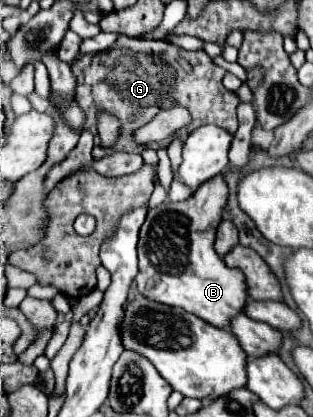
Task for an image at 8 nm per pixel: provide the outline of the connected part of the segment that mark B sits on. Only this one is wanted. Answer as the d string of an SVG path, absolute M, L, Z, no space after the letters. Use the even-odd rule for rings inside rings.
M222 176L210 178L184 202L162 202L156 208L148 210L146 222L142 224L142 238L140 238L140 272L136 276L138 292L150 300L162 302L166 306L182 308L212 326L226 328L230 318L238 314L246 302L244 290L244 274L236 268L228 268L224 260L214 252L214 232L216 222L222 218L222 210L226 204L228 186Z

